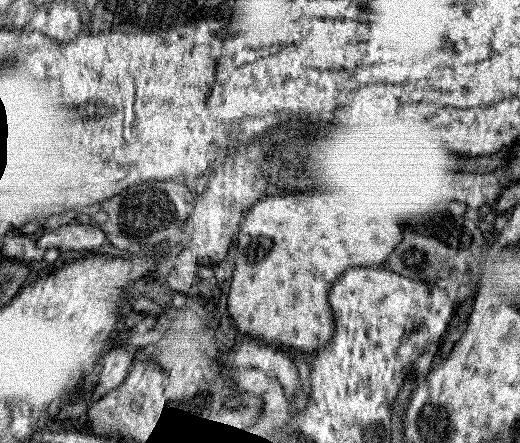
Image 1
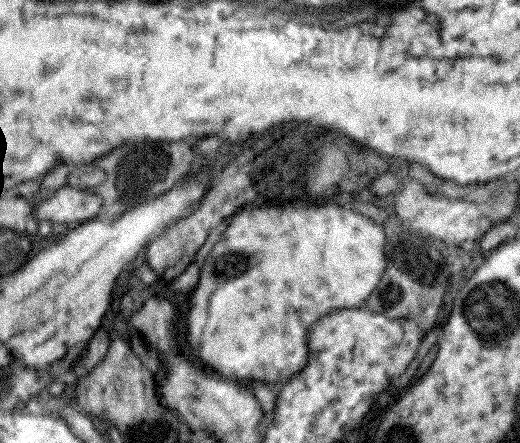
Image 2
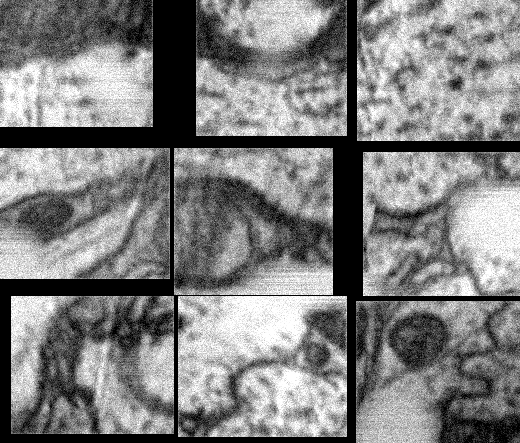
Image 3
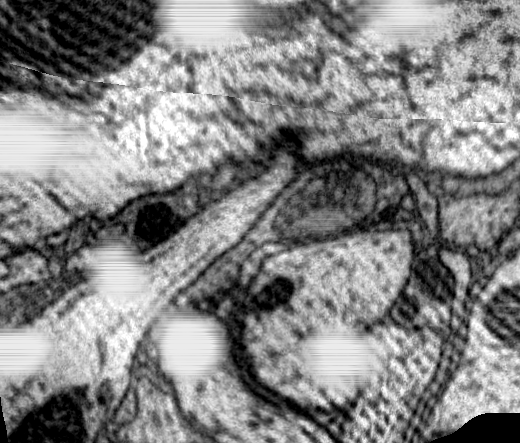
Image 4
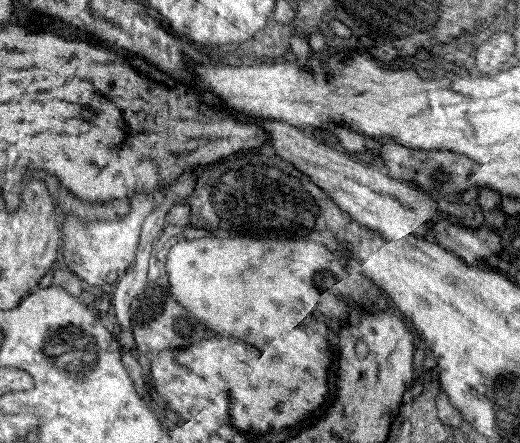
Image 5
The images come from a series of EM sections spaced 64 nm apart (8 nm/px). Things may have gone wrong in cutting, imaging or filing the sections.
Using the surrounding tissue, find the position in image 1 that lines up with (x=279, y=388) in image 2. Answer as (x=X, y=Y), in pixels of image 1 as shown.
(x=317, y=362)

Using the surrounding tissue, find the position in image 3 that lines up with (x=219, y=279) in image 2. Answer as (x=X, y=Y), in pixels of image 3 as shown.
(x=153, y=337)

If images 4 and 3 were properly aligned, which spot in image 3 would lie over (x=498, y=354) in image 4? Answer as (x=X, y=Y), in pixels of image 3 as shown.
(x=406, y=381)

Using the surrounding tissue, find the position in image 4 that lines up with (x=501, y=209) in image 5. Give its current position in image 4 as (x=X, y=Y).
(x=69, y=234)

